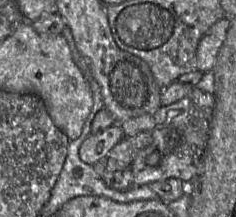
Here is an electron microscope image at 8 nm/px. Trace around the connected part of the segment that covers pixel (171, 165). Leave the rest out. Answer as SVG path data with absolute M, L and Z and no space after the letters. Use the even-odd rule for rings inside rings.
M194 86L188 95L172 104L162 105L155 113L133 117L120 123L126 137L143 131L150 131L153 136L152 144L140 150L130 165L132 185L149 185L168 178L178 178L183 183L189 183L196 174L206 149L214 106L214 93ZM154 151L160 153L161 161L157 167L150 167L146 164L146 158Z

